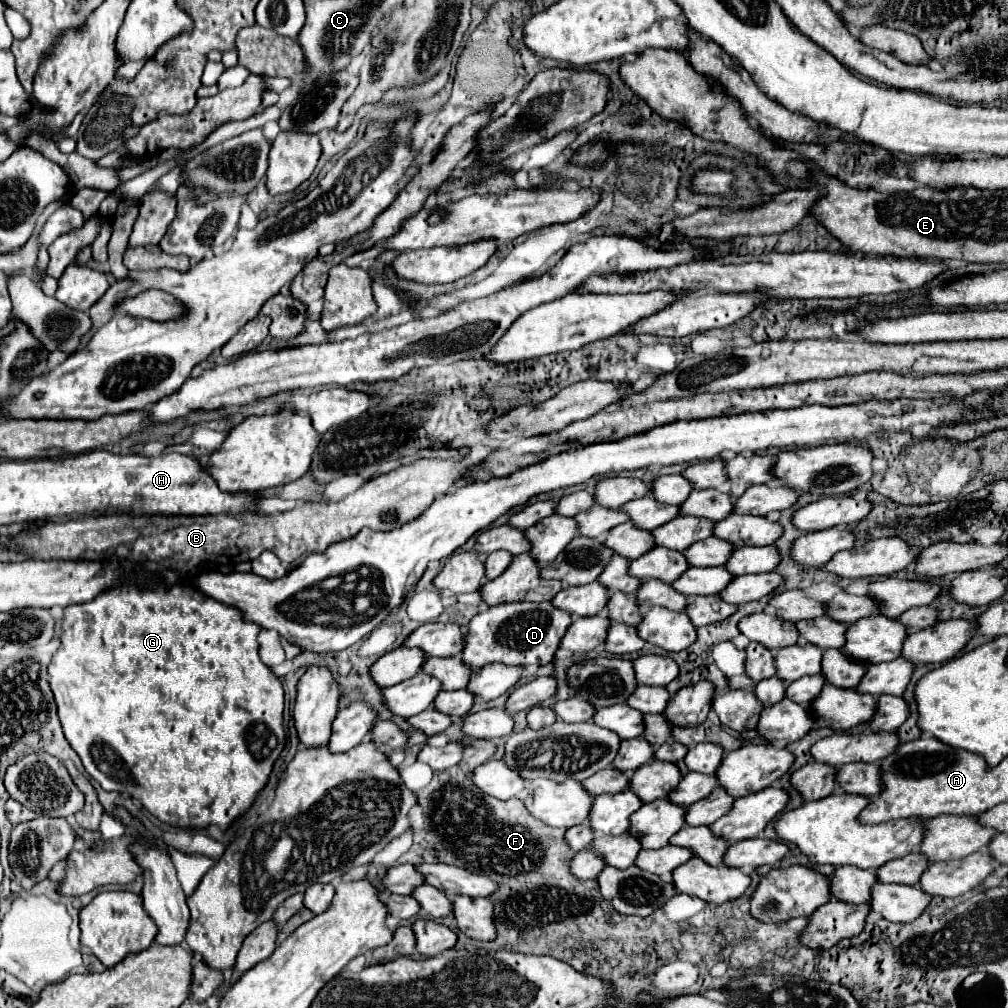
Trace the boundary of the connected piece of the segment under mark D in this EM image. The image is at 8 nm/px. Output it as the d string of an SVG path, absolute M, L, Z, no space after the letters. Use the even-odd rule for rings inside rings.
M502 603L478 613L468 623L464 635L462 661L470 669L480 669L488 663L502 665L546 665L554 659L562 633L566 633L572 617L560 609L552 609L550 603Z

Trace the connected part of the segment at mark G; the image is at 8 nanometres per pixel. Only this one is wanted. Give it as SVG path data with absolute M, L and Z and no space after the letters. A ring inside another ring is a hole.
M152 575L146 577L150 587L142 589L134 579L118 583L114 589L104 589L100 595L88 603L68 605L64 609L62 619L62 635L60 647L54 653L48 675L50 675L50 689L54 693L54 701L58 705L58 717L64 729L64 735L72 749L82 759L82 765L90 777L94 777L102 789L118 791L124 797L136 797L140 803L156 815L160 821L168 825L202 825L202 827L182 827L182 829L206 829L208 825L218 825L222 831L230 827L230 823L240 817L248 807L254 803L256 793L266 785L268 775L272 771L274 761L278 759L280 751L284 749L284 725L282 725L282 711L284 711L284 689L280 679L260 661L258 657L258 633L260 627L248 621L242 621L242 613L238 609L218 603L212 597L206 597L202 591L190 587L186 581L166 585L162 577Z

